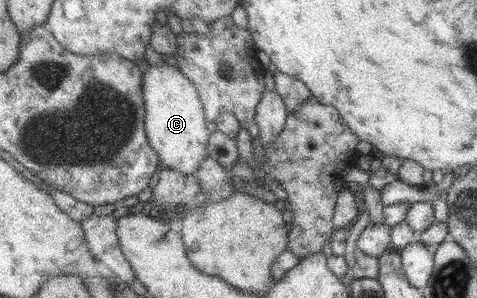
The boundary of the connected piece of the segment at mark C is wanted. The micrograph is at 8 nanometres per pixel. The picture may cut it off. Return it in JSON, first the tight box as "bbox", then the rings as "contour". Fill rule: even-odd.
{"bbox":[142,63,210,173],"contour":[[[166,63],[149,66],[142,72],[143,104],[145,104],[145,134],[148,144],[157,153],[162,168],[195,173],[207,151],[210,132],[204,108],[195,85],[179,70]]]}

